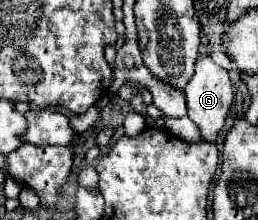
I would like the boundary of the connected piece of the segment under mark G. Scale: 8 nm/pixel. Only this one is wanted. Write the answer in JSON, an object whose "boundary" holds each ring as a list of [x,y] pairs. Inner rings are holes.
{"boundary":[[[210,57],[198,59],[194,75],[184,89],[184,95],[186,95],[186,105],[188,105],[188,117],[196,123],[202,141],[216,143],[216,135],[224,127],[224,119],[232,105],[232,83],[230,83],[228,71],[218,67]]]}

